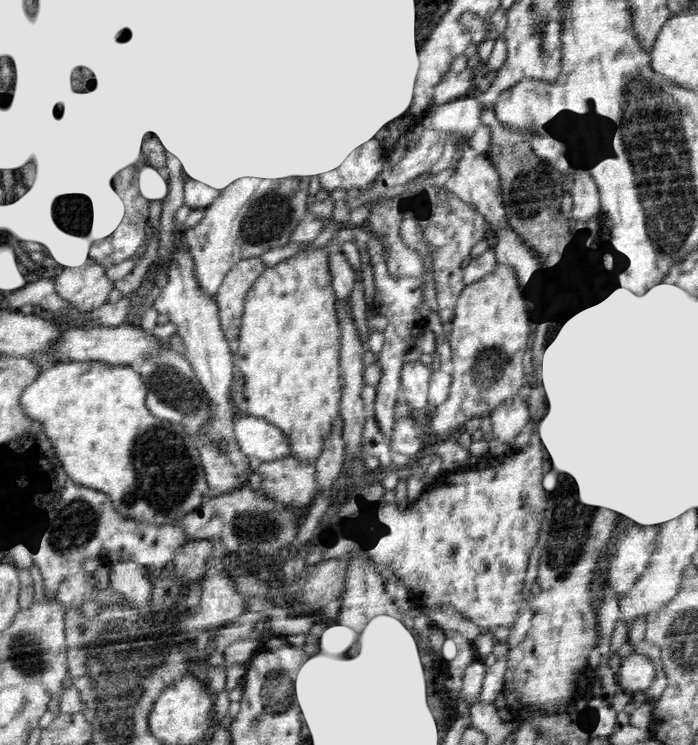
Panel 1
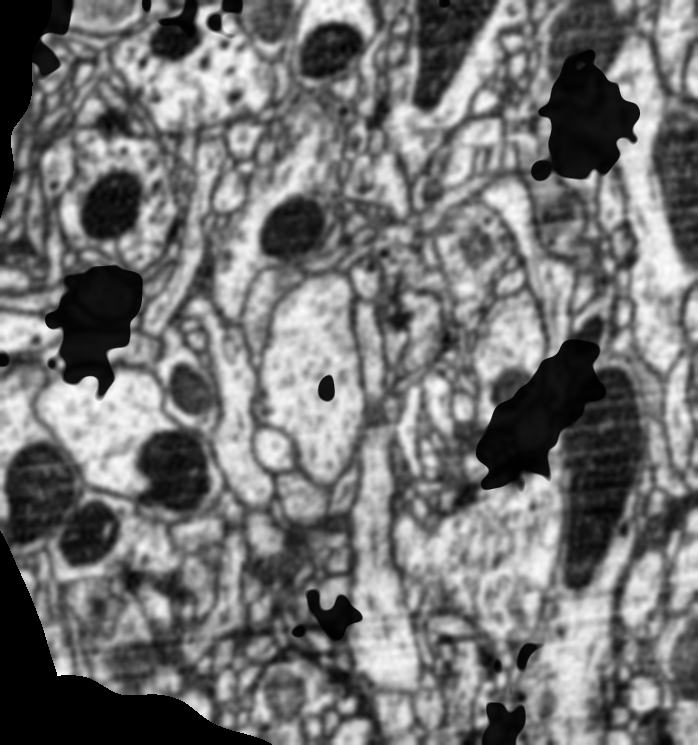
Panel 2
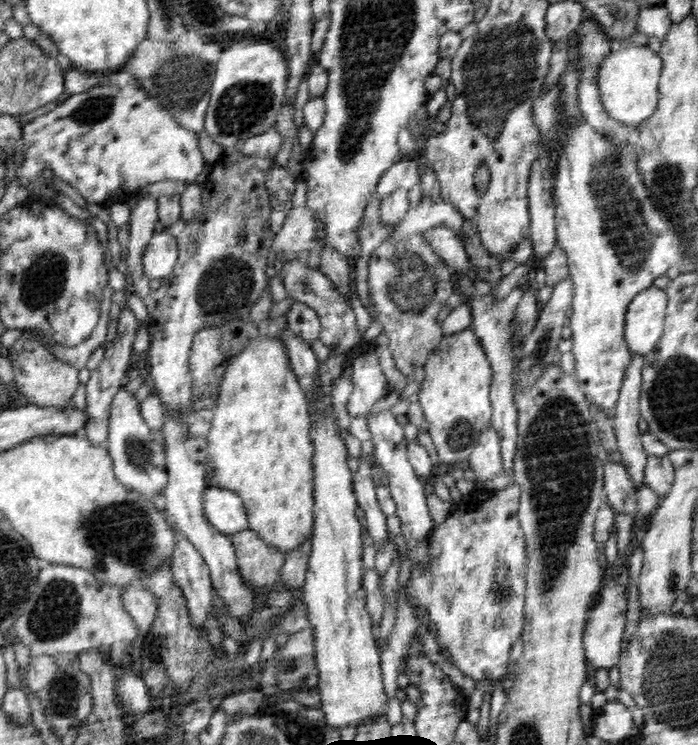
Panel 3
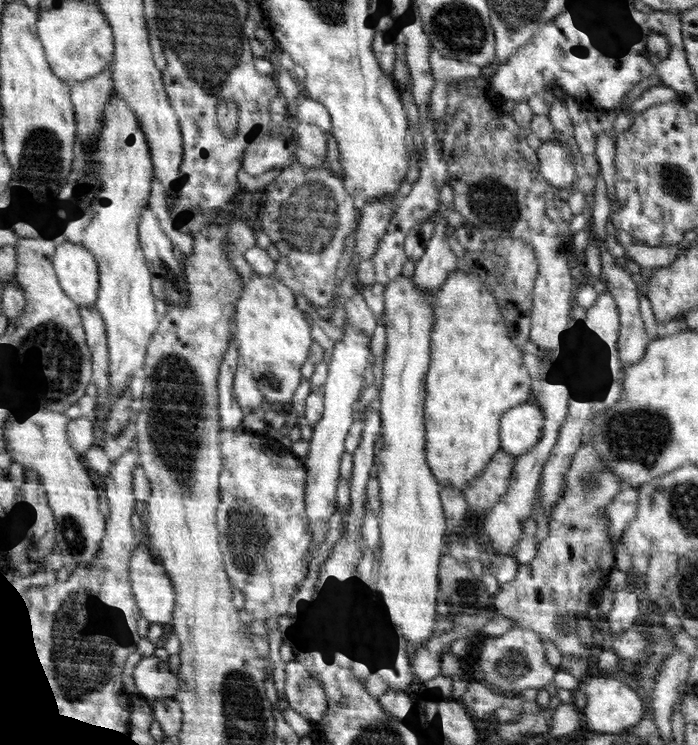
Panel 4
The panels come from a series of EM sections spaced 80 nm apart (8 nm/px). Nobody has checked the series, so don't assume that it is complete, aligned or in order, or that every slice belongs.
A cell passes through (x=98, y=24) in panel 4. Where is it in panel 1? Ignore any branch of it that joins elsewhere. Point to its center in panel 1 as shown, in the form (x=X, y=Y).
(x=684, y=52)

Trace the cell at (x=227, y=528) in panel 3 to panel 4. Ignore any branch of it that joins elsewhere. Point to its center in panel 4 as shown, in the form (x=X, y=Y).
(x=521, y=428)

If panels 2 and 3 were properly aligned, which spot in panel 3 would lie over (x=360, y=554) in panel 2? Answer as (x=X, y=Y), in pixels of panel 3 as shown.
(x=323, y=606)

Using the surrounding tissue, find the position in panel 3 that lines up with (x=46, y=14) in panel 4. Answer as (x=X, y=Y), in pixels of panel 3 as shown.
(x=650, y=50)

